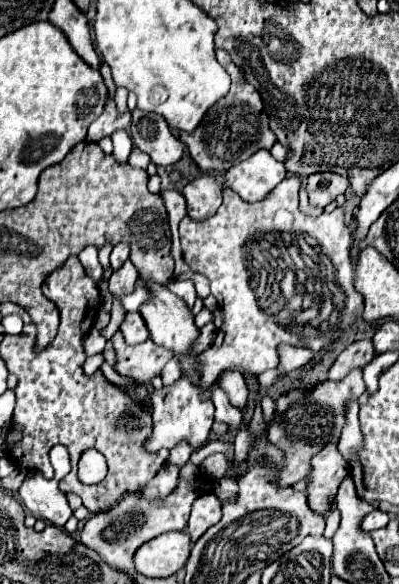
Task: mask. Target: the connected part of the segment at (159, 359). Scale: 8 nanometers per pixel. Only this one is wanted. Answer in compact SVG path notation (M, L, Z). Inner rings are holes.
M117 331L111 337L111 343L113 343L113 349L117 351L117 367L115 367L117 373L133 377L141 385L151 383L153 377L161 375L161 369L173 357L171 351L165 351L151 339L131 347L125 343L121 331Z

